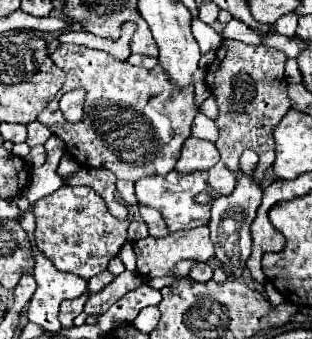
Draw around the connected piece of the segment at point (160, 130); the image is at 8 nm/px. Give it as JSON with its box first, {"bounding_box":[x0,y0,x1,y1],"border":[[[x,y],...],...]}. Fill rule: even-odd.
{"bounding_box":[37,43,197,181],"border":[[[71,43],[59,45],[49,57],[67,73],[67,79],[57,97],[37,115],[37,121],[63,139],[67,151],[81,165],[103,167],[113,171],[117,179],[131,181],[137,181],[137,177],[145,173],[173,171],[197,115],[193,85],[173,85],[161,65],[155,65],[153,69],[133,67],[105,51]],[[75,87],[83,87],[89,95],[85,119],[81,123],[65,121],[59,111],[61,95]],[[121,157],[129,157],[131,161]]]}

